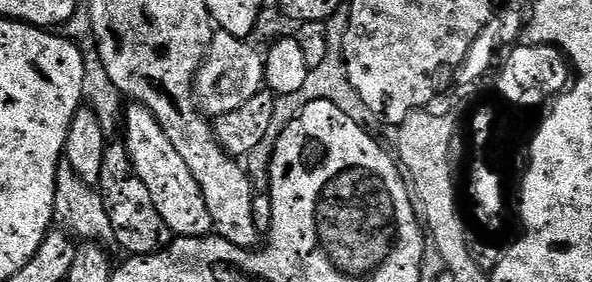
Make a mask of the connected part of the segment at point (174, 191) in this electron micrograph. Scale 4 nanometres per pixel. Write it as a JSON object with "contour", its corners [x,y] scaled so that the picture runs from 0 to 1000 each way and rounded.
{"contour":[[[230,362],[220,376],[208,408],[206,489],[215,511],[215,539],[231,628],[245,642],[252,699],[258,699],[258,727],[265,727],[265,755],[279,770],[279,798],[285,798],[291,837],[333,848],[358,830],[353,738],[346,730],[346,699],[340,699],[333,642],[326,642],[326,613],[319,613],[319,585],[313,585],[299,528],[292,528],[285,486],[279,486],[279,457],[272,457],[255,390]]]}

